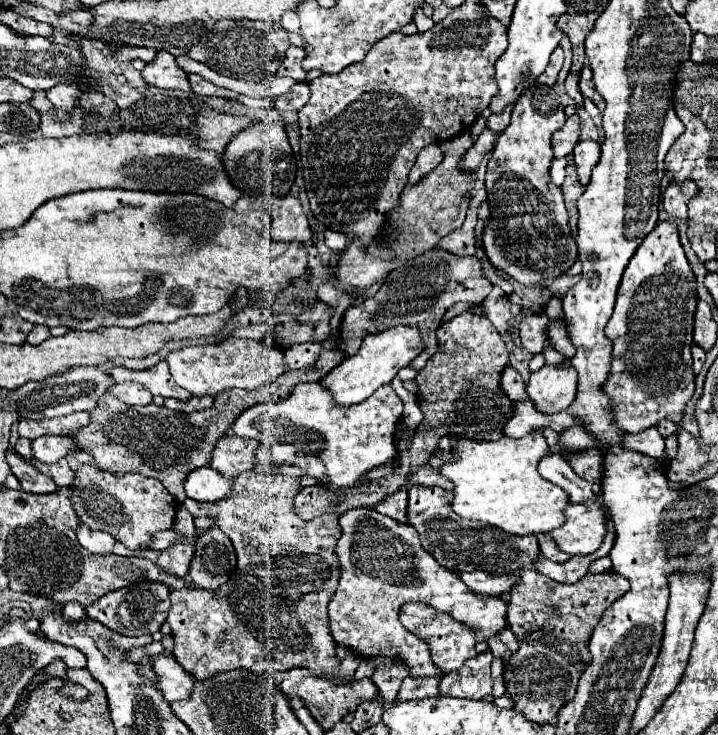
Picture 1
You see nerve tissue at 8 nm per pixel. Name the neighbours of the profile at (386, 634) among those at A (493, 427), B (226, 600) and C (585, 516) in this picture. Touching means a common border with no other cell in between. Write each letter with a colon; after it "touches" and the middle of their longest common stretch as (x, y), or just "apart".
A: touches (357, 507)
B: touches (338, 581)
C: apart

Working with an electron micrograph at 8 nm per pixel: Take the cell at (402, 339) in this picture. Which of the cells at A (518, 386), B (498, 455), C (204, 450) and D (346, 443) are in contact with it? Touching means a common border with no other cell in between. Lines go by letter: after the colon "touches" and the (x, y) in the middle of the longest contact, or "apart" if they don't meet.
A: apart
B: apart
C: touches (335, 368)
D: touches (354, 403)

